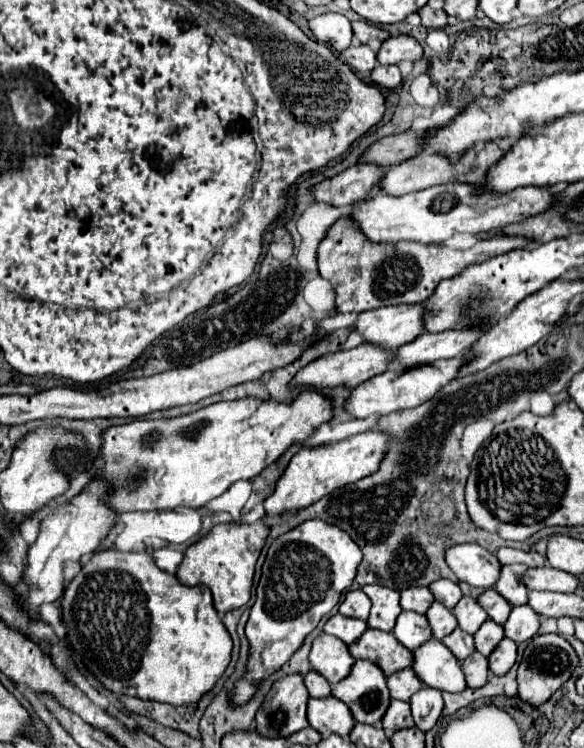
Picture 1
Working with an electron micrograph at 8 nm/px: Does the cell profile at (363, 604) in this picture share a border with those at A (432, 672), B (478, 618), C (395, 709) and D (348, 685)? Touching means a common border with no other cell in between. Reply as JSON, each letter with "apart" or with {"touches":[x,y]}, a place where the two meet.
{"A":"apart","B":"apart","C":"apart","D":"apart"}

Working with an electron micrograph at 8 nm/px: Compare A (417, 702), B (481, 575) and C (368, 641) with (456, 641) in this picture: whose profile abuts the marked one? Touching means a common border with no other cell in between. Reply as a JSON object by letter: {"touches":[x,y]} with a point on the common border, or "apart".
{"A":"apart","B":"apart","C":"apart"}

